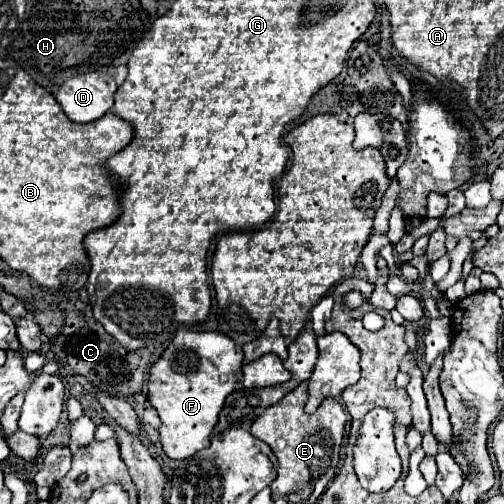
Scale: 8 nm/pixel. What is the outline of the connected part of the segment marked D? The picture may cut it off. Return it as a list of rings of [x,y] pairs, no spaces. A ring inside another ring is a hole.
[[[94,71],[70,77],[56,93],[62,111],[74,123],[90,123],[106,115],[114,105],[118,85],[112,75]]]

